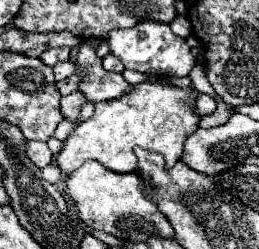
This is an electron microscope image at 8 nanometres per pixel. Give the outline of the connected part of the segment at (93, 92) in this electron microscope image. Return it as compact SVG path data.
M87 43L79 45L75 73L81 73L81 85L77 85L77 91L81 91L91 103L117 99L131 89L123 75L109 73L99 65L95 49Z

